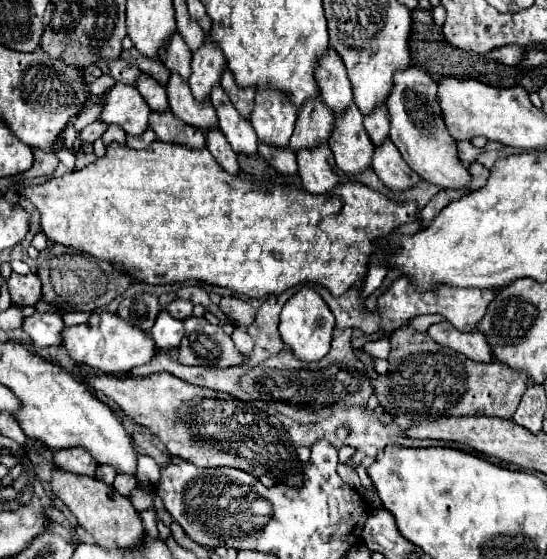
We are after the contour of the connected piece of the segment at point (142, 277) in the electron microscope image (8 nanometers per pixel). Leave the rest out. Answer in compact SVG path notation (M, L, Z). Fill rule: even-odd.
M158 140L152 142L144 150L134 150L128 146L122 148L120 144L112 142L110 146L106 146L106 154L102 158L98 158L96 162L88 164L86 168L68 172L60 178L50 178L38 186L20 188L18 194L24 196L26 200L30 200L36 206L36 210L40 212L40 226L42 226L42 232L46 234L48 240L62 244L62 246L72 246L72 248L88 252L100 260L106 260L112 266L126 270L136 282L162 286L162 284L184 282L184 280L202 280L206 284L222 286L222 288L228 288L236 294L244 294L250 298L282 294L286 288L292 288L296 284L306 284L306 282L320 284L320 286L328 288L332 296L342 296L348 288L352 288L368 272L366 258L370 258L370 238L384 238L394 228L408 224L416 218L416 206L414 204L390 202L384 194L378 194L360 182L346 182L346 184L338 186L338 190L334 190L334 194L326 194L326 198L306 194L304 190L296 190L295 187L291 186L274 185L270 190L266 190L263 184L240 180L238 176L232 178L230 174L226 174L208 150L186 150L184 146L170 146L170 144L164 144Z

